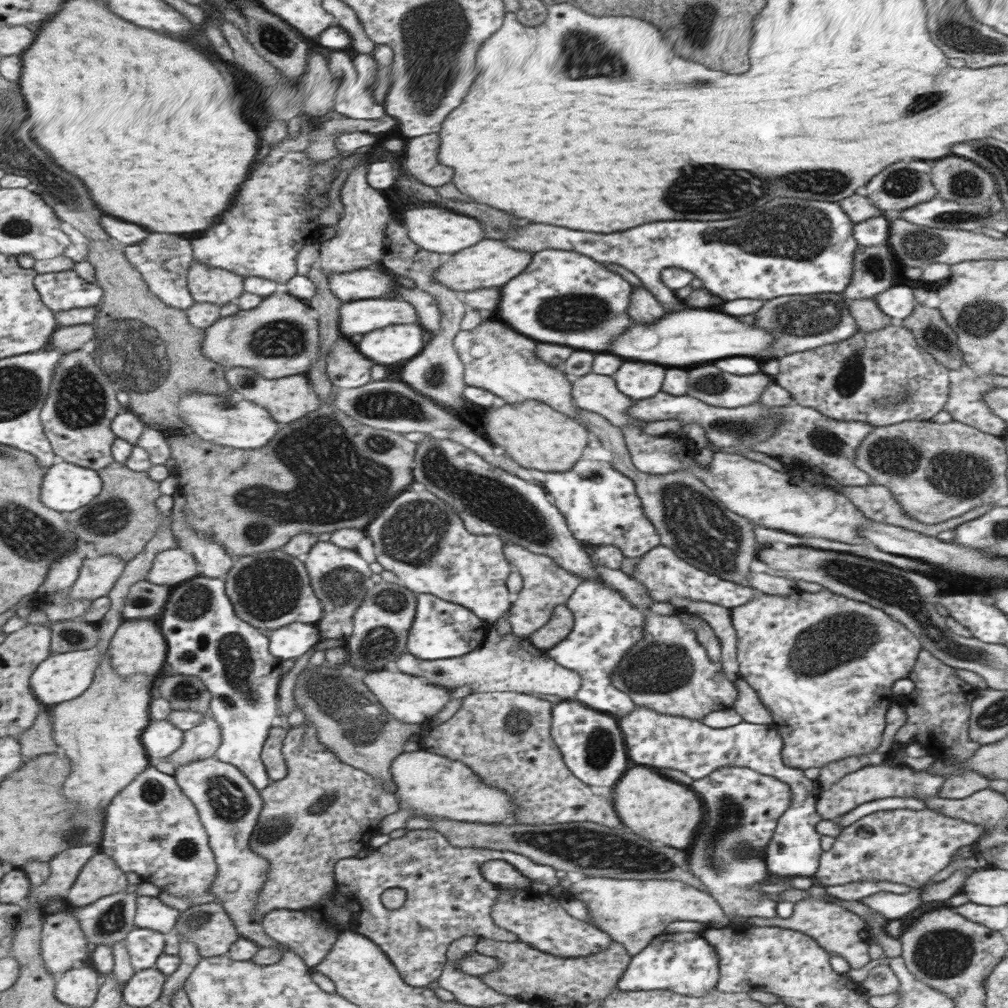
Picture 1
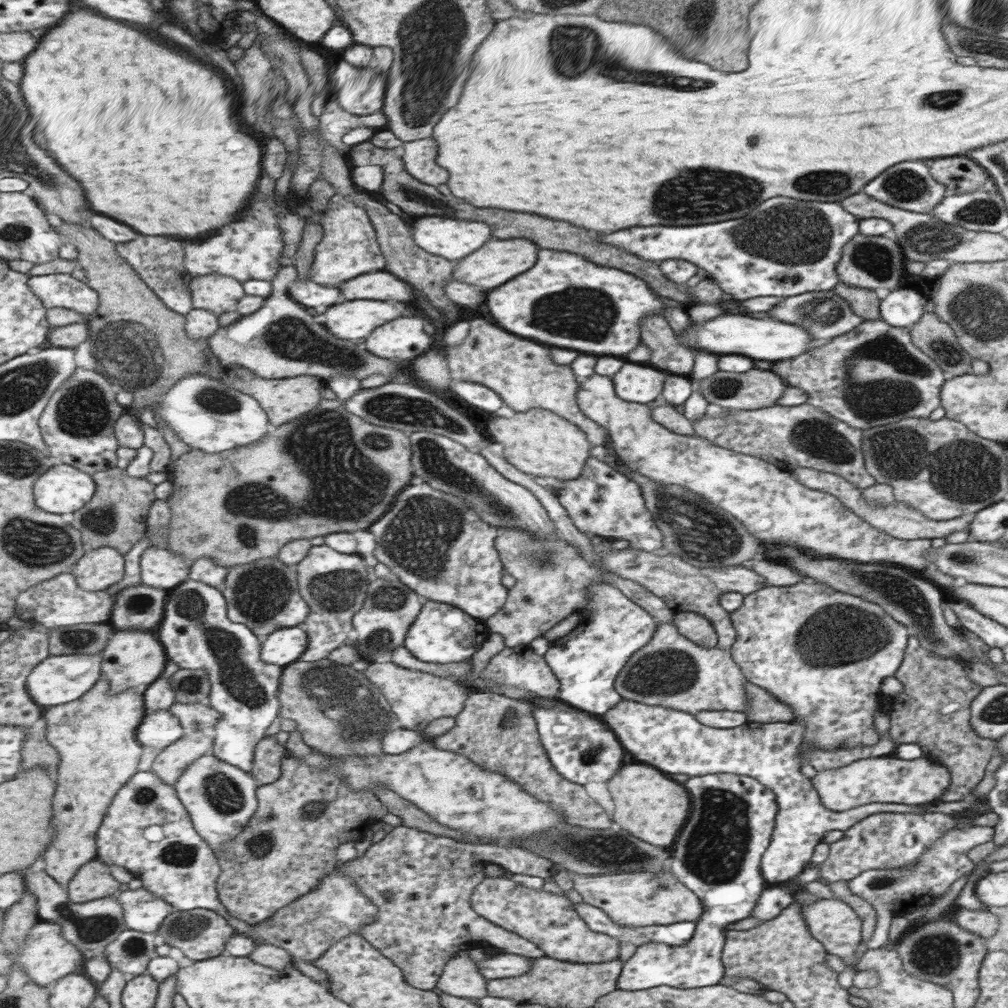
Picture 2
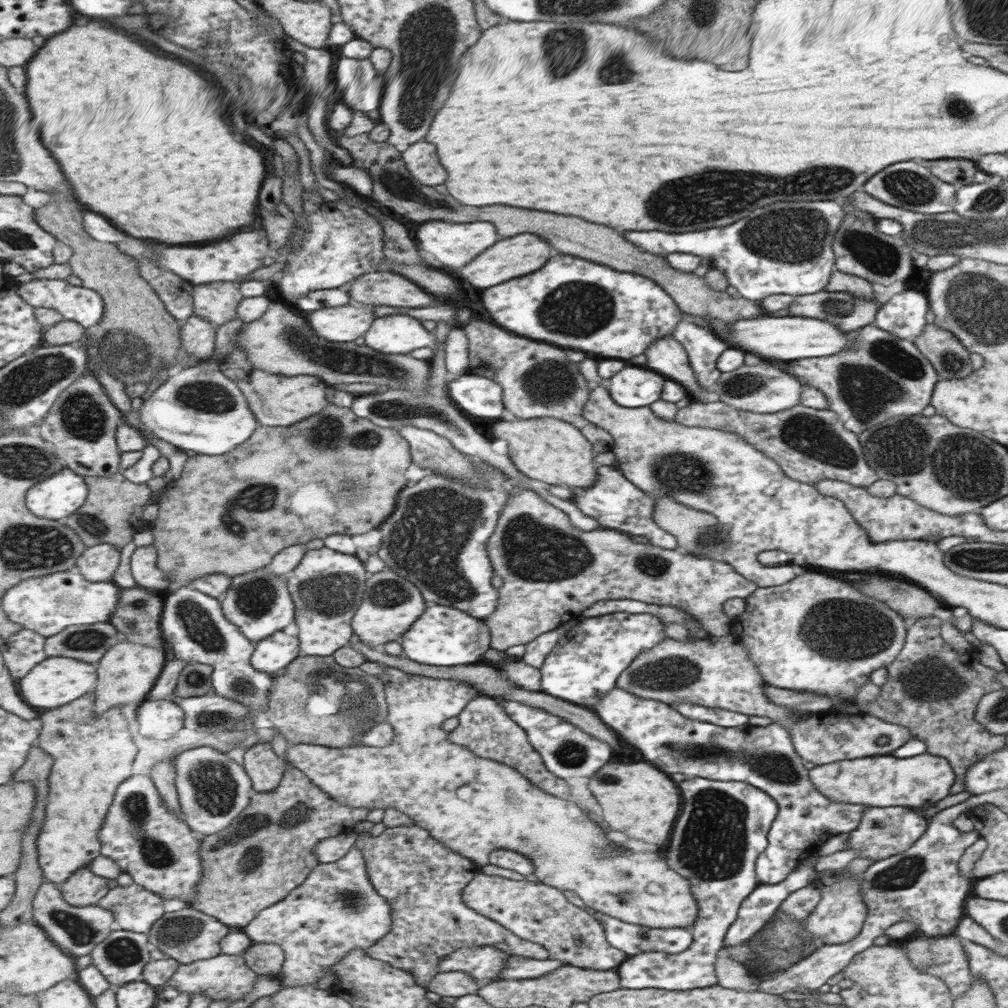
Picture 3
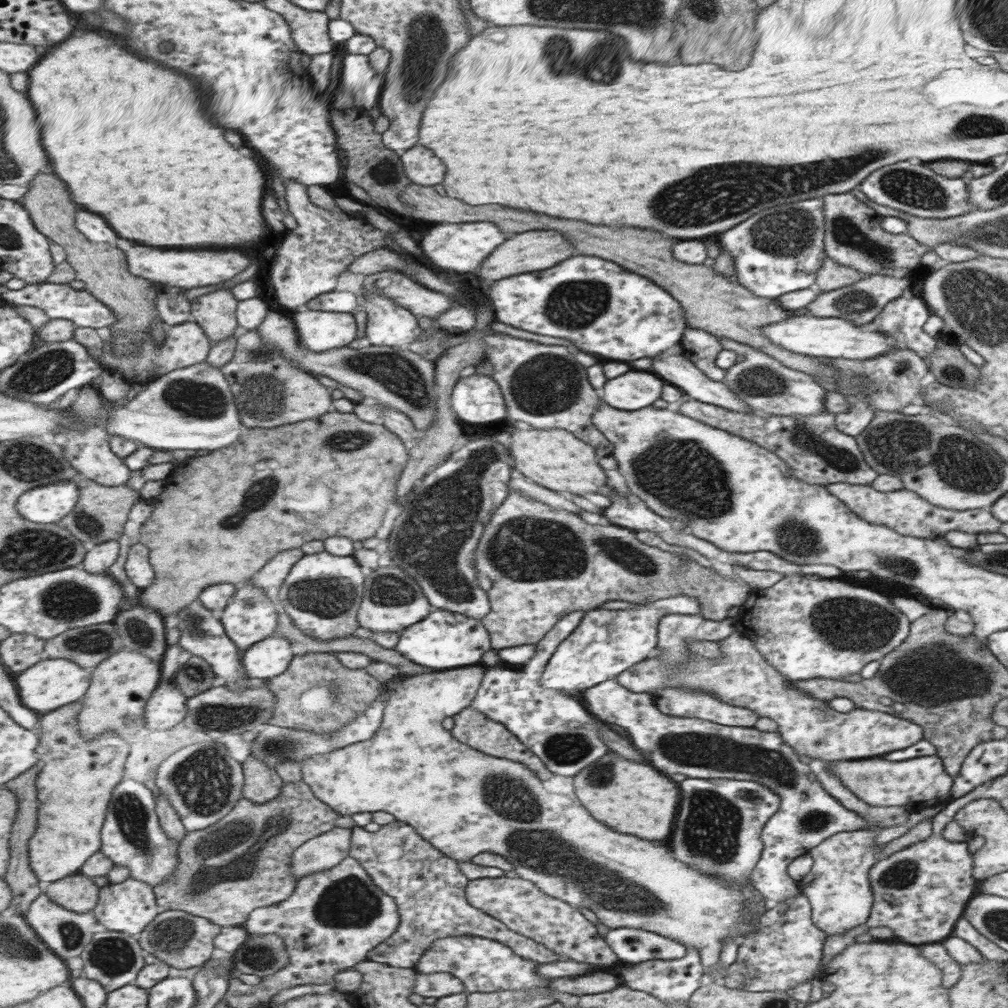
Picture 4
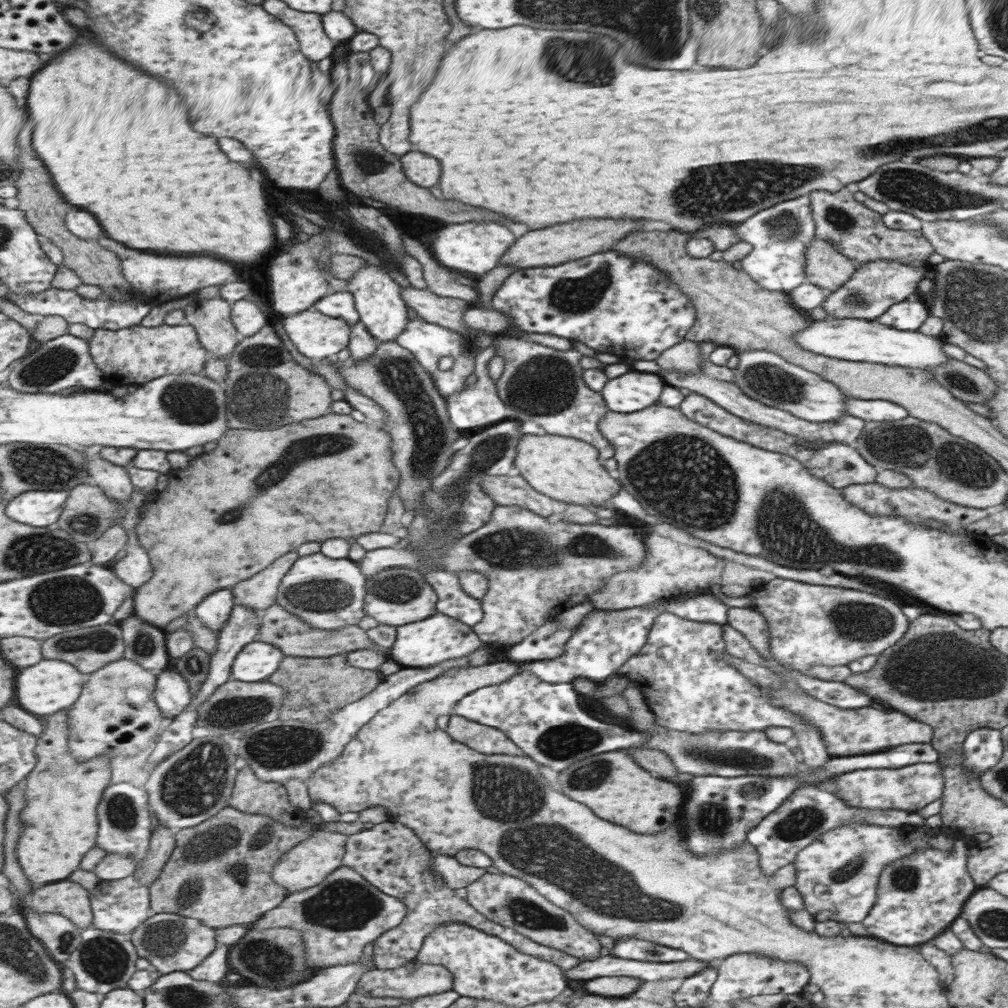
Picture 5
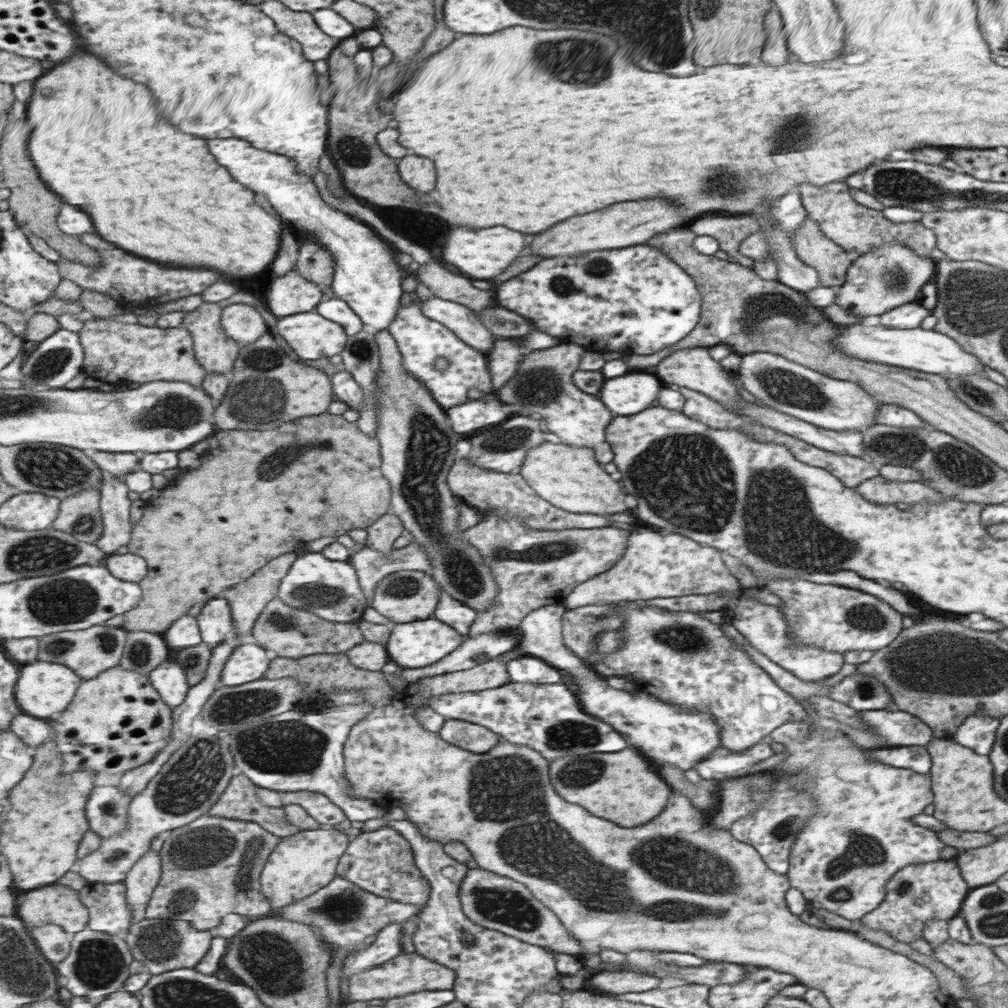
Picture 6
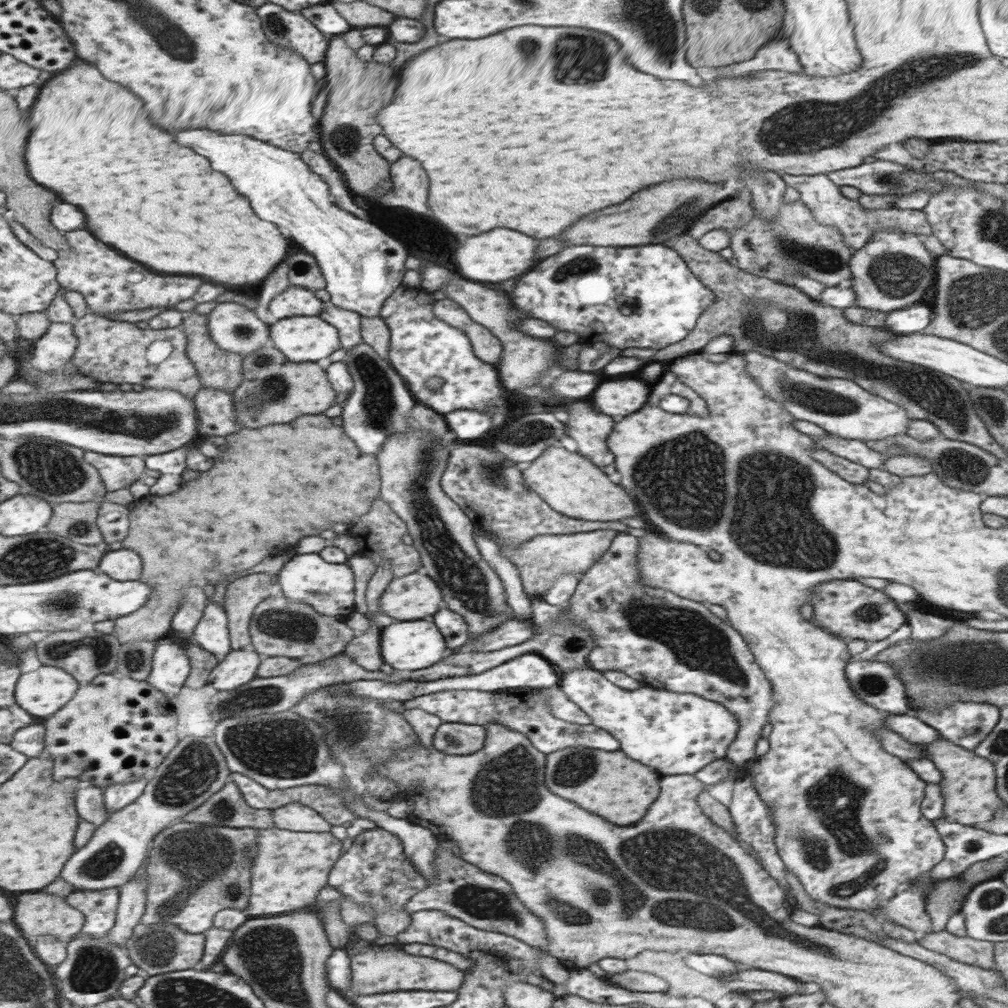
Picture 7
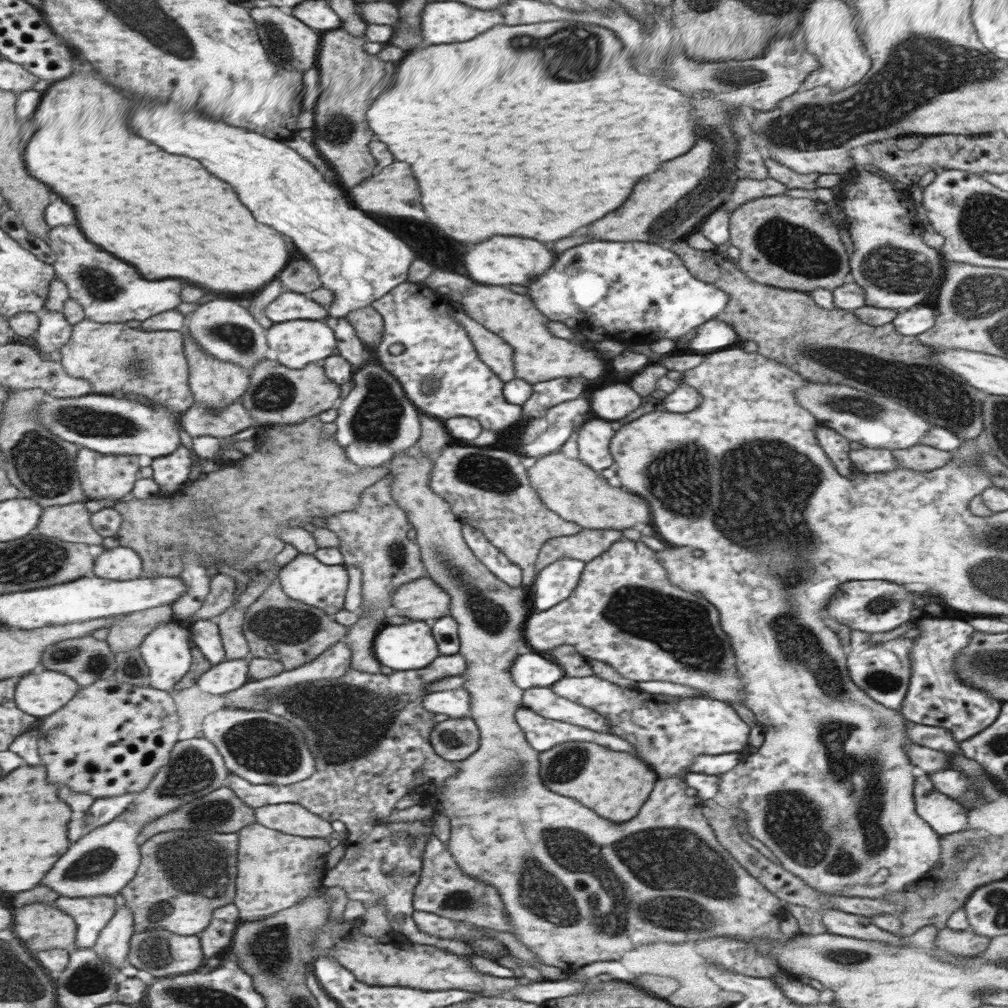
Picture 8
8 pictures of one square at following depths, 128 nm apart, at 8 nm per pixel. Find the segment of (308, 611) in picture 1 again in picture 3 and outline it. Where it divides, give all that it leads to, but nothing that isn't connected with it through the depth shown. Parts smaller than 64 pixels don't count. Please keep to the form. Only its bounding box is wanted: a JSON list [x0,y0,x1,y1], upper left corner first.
[222,566,297,640]

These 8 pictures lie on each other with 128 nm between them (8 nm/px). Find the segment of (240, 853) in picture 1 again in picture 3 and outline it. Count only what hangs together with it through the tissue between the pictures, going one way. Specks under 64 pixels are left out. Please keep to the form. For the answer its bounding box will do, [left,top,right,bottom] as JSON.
[174,745,254,837]

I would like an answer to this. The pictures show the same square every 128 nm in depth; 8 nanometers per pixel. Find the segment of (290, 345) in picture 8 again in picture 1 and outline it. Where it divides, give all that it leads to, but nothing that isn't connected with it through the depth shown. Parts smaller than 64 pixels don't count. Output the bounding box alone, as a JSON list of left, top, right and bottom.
[339,298,419,337]

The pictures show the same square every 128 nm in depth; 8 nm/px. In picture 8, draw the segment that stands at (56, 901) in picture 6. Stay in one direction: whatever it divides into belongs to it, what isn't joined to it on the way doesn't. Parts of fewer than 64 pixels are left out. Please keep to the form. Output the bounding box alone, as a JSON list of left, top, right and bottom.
[13,902,79,955]

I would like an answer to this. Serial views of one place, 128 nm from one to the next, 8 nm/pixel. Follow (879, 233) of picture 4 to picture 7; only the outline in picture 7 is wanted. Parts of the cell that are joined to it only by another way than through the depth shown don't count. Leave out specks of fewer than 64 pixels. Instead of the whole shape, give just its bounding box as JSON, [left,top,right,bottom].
[781,174,931,249]

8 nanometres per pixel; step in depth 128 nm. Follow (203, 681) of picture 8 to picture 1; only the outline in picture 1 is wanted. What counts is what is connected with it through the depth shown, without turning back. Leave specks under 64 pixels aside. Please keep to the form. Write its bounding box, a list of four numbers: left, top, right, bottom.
[270,622,321,660]

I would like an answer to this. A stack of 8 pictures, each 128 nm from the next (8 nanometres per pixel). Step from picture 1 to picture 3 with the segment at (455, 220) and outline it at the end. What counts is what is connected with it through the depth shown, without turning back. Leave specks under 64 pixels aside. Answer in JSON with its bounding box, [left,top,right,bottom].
[412,222,497,270]

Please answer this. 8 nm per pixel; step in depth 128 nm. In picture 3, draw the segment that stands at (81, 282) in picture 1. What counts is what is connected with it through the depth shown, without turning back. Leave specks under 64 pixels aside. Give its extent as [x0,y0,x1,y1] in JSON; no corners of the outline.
[18,278,105,329]

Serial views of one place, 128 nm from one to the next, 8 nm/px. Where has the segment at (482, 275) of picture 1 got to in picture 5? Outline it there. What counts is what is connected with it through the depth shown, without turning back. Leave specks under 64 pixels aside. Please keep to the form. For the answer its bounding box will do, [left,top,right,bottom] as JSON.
[505,218,639,270]

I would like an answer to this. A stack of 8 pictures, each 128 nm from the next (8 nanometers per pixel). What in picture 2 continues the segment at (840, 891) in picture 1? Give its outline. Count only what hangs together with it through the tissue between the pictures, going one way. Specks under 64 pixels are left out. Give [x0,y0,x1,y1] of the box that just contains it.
[847,826,994,948]

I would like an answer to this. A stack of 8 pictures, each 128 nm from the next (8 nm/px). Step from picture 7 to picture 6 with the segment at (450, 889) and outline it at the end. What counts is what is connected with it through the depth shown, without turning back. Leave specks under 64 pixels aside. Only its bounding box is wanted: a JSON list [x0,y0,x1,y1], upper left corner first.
[273,868,579,954]

